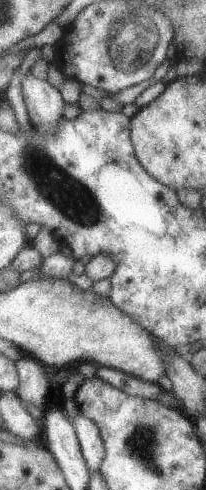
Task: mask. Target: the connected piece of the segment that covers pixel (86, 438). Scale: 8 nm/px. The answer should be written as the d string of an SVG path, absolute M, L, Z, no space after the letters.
M79 409L70 417L73 424L75 424L80 449L83 450L89 472L95 474L95 472L99 472L99 466L101 466L101 462L105 458L105 448L103 440L101 440L99 428L93 420L89 420Z

